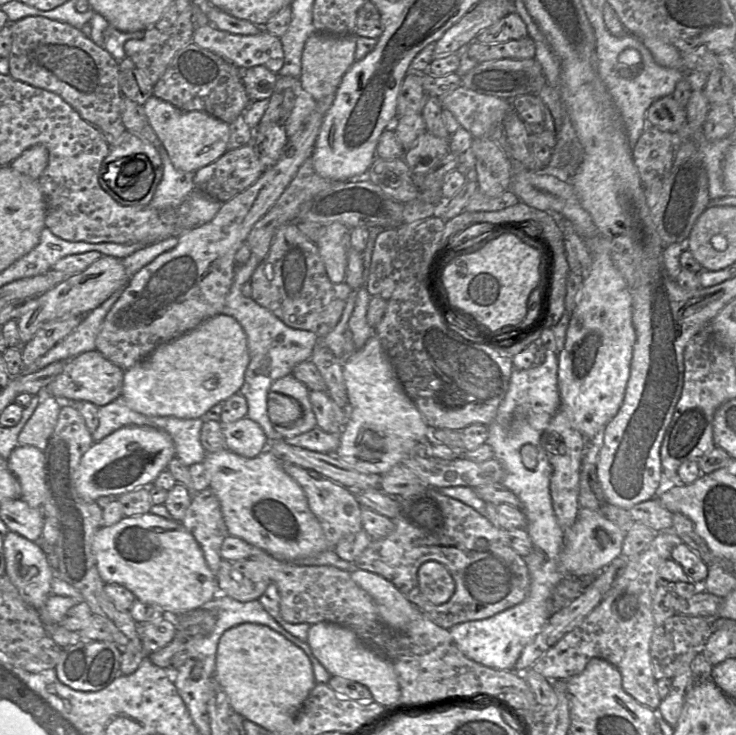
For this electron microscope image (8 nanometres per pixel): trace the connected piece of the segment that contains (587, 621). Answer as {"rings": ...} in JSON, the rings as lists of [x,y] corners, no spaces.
{"rings":[[[672,529],[659,531],[641,553],[626,559],[603,600],[579,625],[537,659],[531,668],[550,681],[567,680],[582,673],[592,658],[601,658],[619,670],[621,684],[626,693],[638,703],[657,709],[661,700],[650,659],[650,643],[655,629],[652,601],[658,586],[659,570],[670,559],[673,548],[679,543],[681,539]]]}

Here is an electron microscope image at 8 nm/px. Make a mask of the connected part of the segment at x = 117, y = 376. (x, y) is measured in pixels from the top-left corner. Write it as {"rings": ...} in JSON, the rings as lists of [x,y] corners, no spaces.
{"rings":[[[96,349],[80,353],[67,361],[61,374],[56,376],[46,389],[50,396],[60,401],[87,401],[100,407],[121,396],[124,370]]]}

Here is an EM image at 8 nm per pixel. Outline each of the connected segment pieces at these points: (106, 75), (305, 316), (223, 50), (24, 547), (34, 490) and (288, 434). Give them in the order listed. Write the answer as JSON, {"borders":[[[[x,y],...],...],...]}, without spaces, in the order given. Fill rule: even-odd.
{"borders":[[[[27,16],[9,24],[12,43],[8,56],[9,75],[18,81],[42,88],[59,95],[81,118],[103,127],[122,116],[122,93],[119,85],[119,64],[104,48],[97,46],[79,30],[67,23],[42,16]]],[[[295,223],[280,226],[269,252],[250,279],[251,299],[271,311],[287,326],[308,330],[324,337],[337,325],[352,289],[346,284],[332,283],[315,243],[306,238]]],[[[207,24],[195,28],[192,41],[196,45],[232,63],[240,70],[263,65],[274,74],[277,74],[284,64],[284,53],[280,38],[272,35],[266,29],[256,35],[240,35],[232,34],[220,30],[212,24]]],[[[12,531],[4,535],[3,549],[6,561],[5,574],[23,600],[40,611],[51,595],[51,581],[54,577],[47,555],[37,543]]],[[[17,446],[7,459],[20,485],[20,498],[32,508],[42,508],[46,497],[44,453],[32,446]]],[[[292,375],[274,381],[267,395],[267,411],[273,428],[282,438],[291,438],[317,426],[310,400],[310,390]]]]}

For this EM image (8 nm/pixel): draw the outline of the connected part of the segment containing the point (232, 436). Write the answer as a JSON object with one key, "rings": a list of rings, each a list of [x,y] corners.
{"rings":[[[241,418],[235,422],[222,424],[225,447],[245,458],[254,458],[267,448],[268,438],[255,421]]]}

